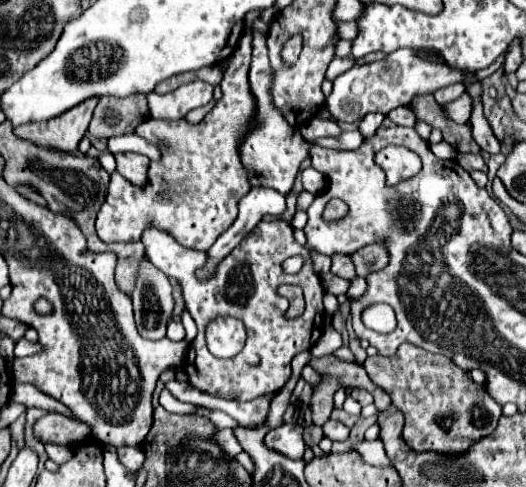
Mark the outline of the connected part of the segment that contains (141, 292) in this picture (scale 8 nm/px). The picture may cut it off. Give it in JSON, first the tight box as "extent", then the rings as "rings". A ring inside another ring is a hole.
{"extent":[130,259,174,339],"rings":[[[142,259],[130,297],[134,303],[138,333],[144,339],[162,339],[162,325],[168,323],[174,307],[168,277],[148,259]]]}

